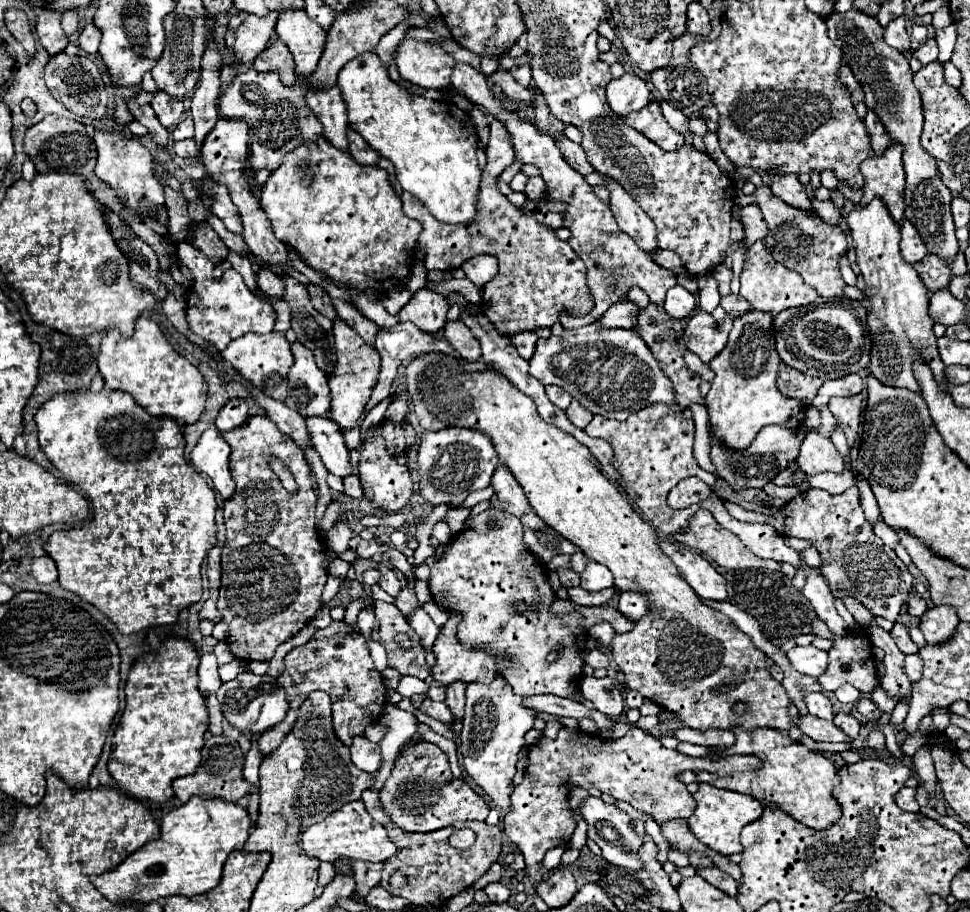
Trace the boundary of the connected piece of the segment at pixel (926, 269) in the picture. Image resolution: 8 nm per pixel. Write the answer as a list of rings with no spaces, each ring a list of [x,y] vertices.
[[[925,255],[919,263],[913,263],[913,267],[929,291],[949,287],[949,281],[953,277],[951,269],[947,267],[947,263],[943,263],[943,259],[939,259],[939,255]]]

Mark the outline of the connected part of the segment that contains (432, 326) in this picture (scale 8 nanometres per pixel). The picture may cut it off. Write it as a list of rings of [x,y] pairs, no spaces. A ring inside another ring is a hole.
[[[419,289],[399,311],[399,321],[411,321],[425,333],[437,333],[447,321],[449,303],[431,289]]]

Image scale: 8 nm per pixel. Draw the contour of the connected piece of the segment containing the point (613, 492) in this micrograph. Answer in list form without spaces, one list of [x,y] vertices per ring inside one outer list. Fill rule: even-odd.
[[[425,353],[415,357],[405,367],[403,387],[423,429],[439,431],[445,427],[465,427],[487,435],[497,451],[499,461],[513,473],[517,483],[523,487],[529,505],[547,525],[551,525],[557,533],[577,545],[587,555],[587,559],[609,567],[615,577],[615,587],[619,587],[621,591],[641,589],[647,593],[651,601],[649,611],[643,615],[643,619],[637,621],[637,625],[629,633],[615,635],[611,645],[611,655],[619,669],[625,673],[627,687],[639,691],[645,699],[651,699],[661,709],[675,713],[687,727],[697,731],[733,731],[735,727],[789,729],[791,723],[787,707],[791,705],[791,699],[787,697],[779,681],[770,679],[765,653],[759,651],[747,635],[735,629],[735,625],[723,613],[709,609],[697,599],[695,591],[691,591],[687,581],[677,575],[671,559],[661,553],[655,529],[633,511],[617,485],[613,485],[603,475],[599,463],[589,457],[591,453],[587,451],[587,447],[583,447],[565,431],[539,419],[535,403],[531,403],[531,399],[523,395],[509,379],[503,379],[499,371],[491,371],[491,367],[487,367],[487,371],[465,371],[463,363],[451,355]],[[737,701],[749,705],[743,715],[735,715],[731,711],[733,703]]]

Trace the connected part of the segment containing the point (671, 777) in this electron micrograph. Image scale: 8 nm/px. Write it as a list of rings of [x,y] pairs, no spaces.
[[[563,727],[555,739],[541,737],[531,745],[529,767],[521,785],[517,785],[511,793],[511,811],[503,819],[503,833],[521,849],[529,875],[539,881],[539,863],[543,855],[553,847],[565,847],[575,829],[575,821],[567,807],[567,783],[569,787],[595,785],[601,793],[627,801],[635,809],[653,815],[657,823],[663,823],[675,817],[687,819],[697,806],[685,783],[679,781],[681,771],[697,769],[725,777],[739,771],[755,771],[761,765],[763,759],[757,755],[731,755],[719,759],[689,757],[679,751],[665,749],[657,737],[639,727],[631,727],[627,735],[615,741],[603,741],[597,735]]]

